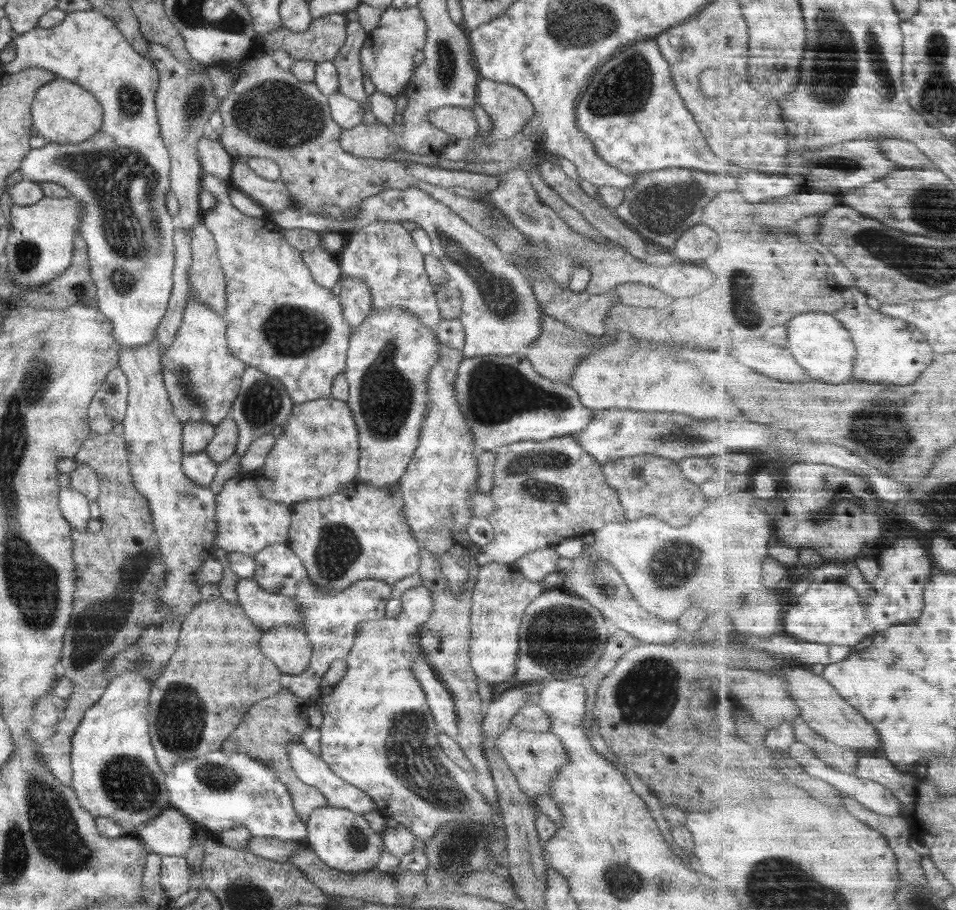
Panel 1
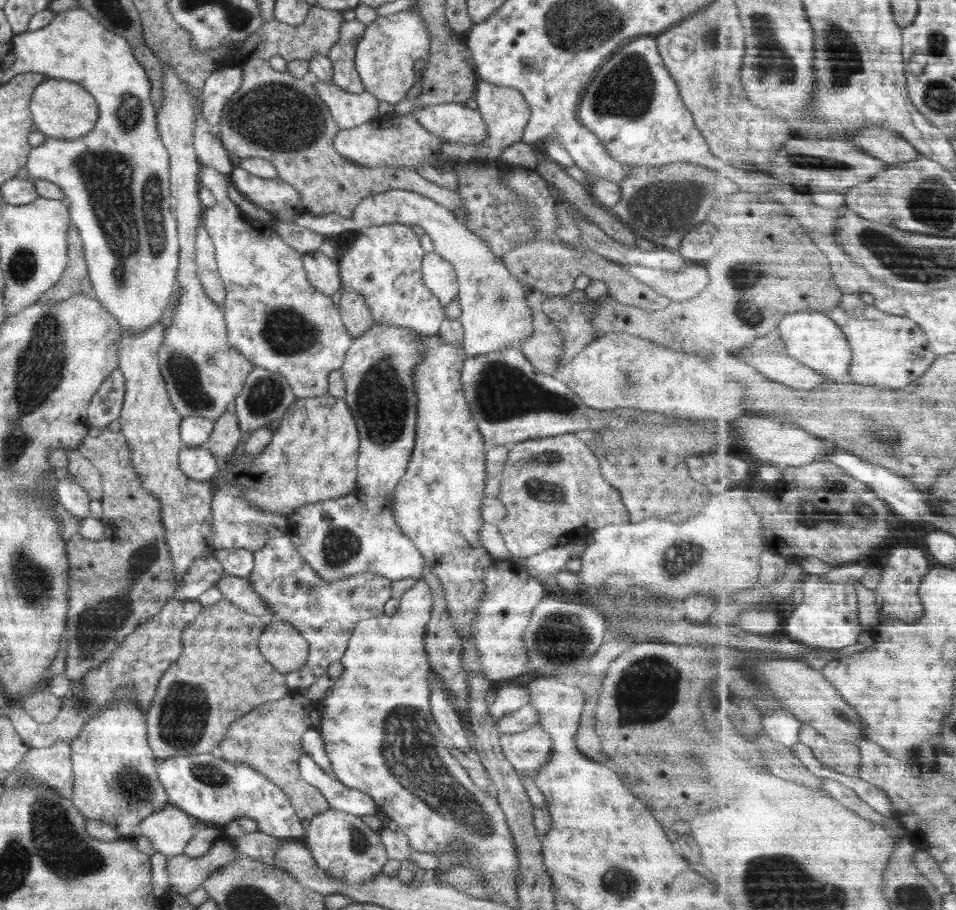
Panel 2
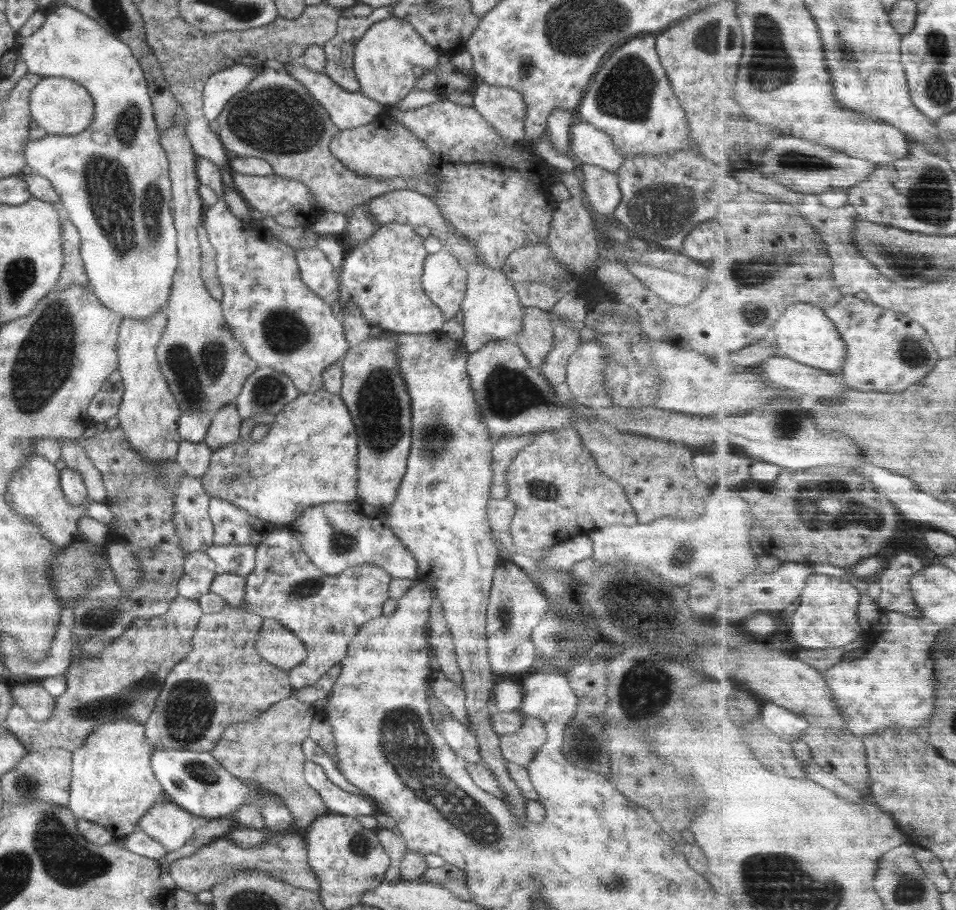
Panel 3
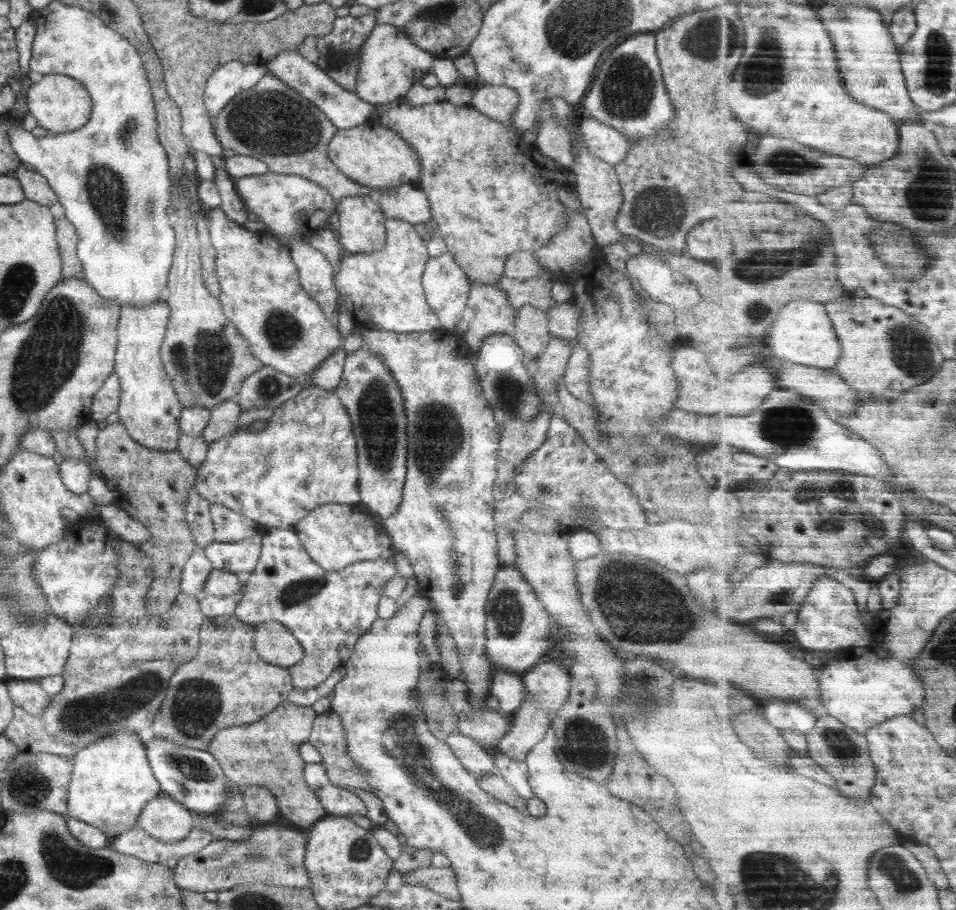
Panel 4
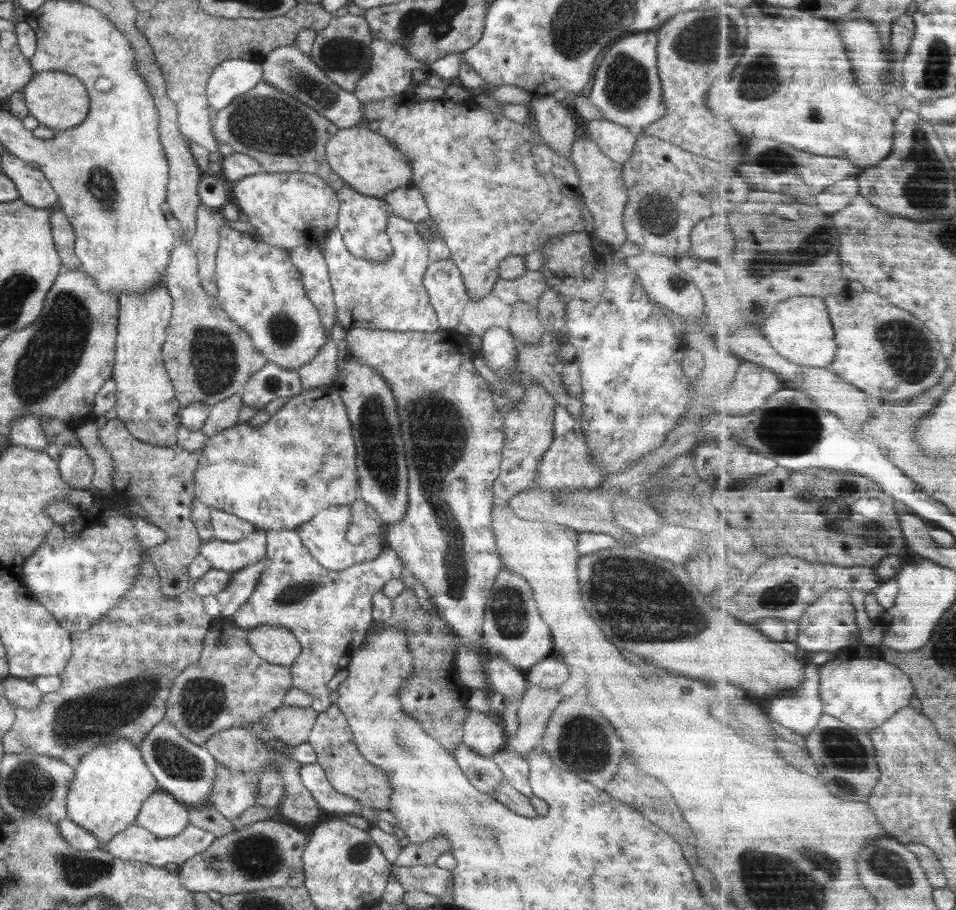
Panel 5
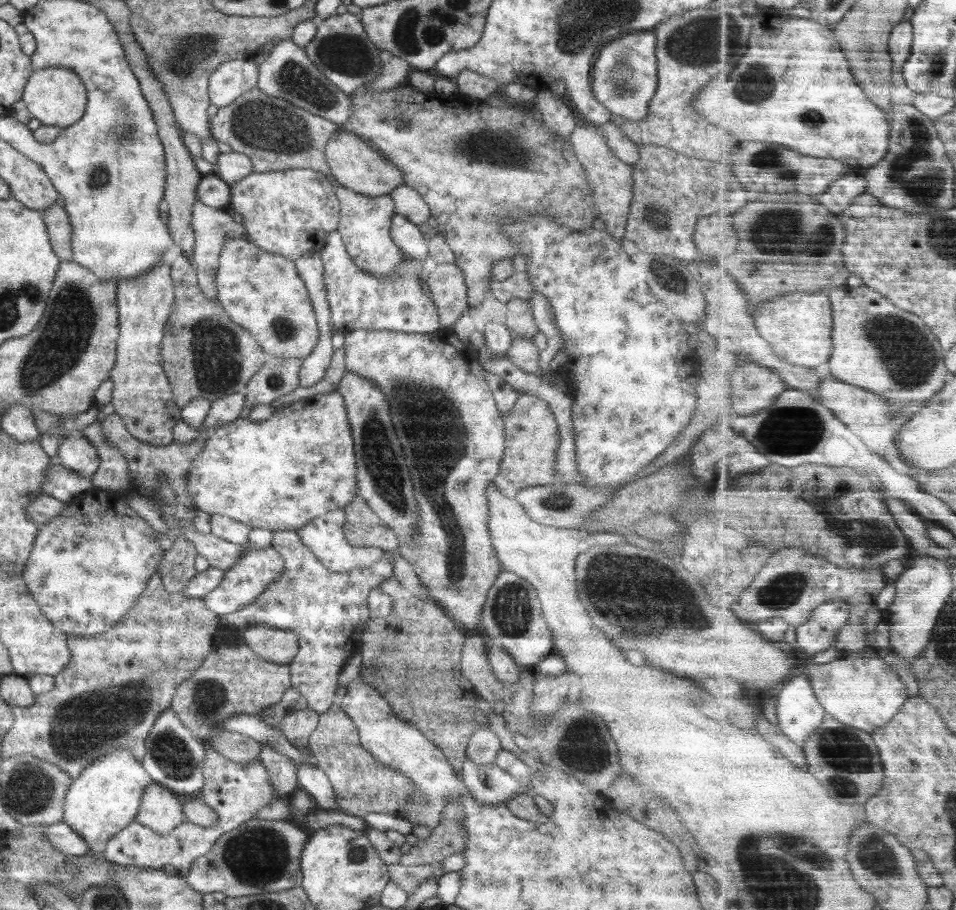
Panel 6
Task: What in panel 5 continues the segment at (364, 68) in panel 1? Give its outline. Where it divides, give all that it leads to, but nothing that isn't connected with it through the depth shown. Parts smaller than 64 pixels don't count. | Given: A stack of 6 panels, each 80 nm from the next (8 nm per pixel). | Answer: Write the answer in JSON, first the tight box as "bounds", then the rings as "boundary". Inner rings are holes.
{"bounds":[355,36,427,103],"boundary":[[[374,36],[371,44],[372,60],[371,67],[368,72],[358,80],[355,91],[358,100],[362,103],[382,100],[389,96],[394,96],[408,90],[408,88],[414,85],[412,80],[412,70],[420,68],[427,70],[427,62],[420,62],[409,55],[409,52],[405,50],[403,46],[399,44],[390,44],[381,38]]]}

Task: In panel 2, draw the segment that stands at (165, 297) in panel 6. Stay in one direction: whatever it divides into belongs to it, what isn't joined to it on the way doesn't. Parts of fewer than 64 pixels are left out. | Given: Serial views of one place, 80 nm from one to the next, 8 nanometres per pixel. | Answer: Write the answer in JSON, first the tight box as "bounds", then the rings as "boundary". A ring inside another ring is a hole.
{"bounds":[118,322,213,600],"boundary":[[[162,322],[131,335],[124,331],[119,342],[118,369],[125,378],[124,402],[120,413],[120,428],[128,443],[131,463],[144,488],[161,504],[161,523],[175,568],[176,600],[187,600],[177,586],[190,568],[192,561],[213,554],[212,486],[186,476],[179,467],[179,452],[185,446],[181,439],[181,416],[168,397],[161,375],[157,352],[164,340]]]}

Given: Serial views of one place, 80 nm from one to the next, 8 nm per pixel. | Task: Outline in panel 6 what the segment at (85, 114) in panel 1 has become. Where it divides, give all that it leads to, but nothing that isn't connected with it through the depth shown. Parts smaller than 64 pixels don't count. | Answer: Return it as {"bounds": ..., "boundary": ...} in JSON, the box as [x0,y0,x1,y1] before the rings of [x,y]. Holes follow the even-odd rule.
{"bounds":[23,67,87,129],"boundary":[[[48,67],[32,71],[23,90],[23,100],[30,114],[42,125],[64,129],[76,124],[84,116],[87,92],[75,72],[62,67]]]}

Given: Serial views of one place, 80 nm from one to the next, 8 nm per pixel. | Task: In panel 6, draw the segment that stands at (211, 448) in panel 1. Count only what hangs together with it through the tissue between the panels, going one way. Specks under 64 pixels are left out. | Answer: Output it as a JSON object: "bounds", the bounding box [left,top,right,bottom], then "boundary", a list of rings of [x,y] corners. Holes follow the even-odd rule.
{"bounds":[203,393,245,433],"boundary":[[[237,393],[210,402],[207,417],[203,422],[204,430],[210,433],[220,425],[234,422],[240,418],[245,399],[244,395]]]}

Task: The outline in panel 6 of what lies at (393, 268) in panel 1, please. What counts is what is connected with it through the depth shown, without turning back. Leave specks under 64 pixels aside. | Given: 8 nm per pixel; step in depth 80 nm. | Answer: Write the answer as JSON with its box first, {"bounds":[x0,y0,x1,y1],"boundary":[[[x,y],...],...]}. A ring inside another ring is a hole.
{"bounds":[319,212,441,334],"boundary":[[[395,212],[391,218],[390,234],[402,252],[401,266],[393,274],[374,276],[367,268],[359,268],[350,259],[337,230],[328,233],[319,253],[323,262],[323,279],[334,331],[346,334],[364,329],[426,334],[436,333],[441,328],[437,306],[426,288],[422,287],[420,279],[429,250],[418,225]]]}

